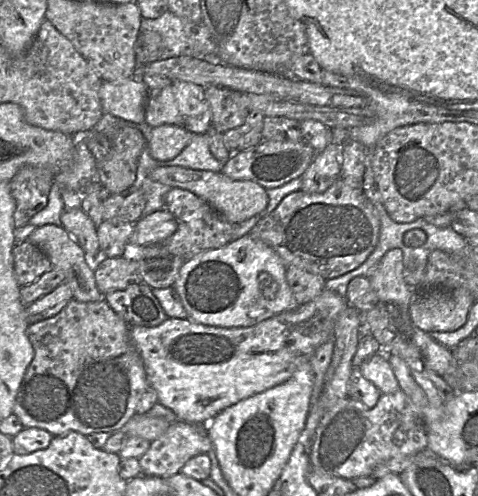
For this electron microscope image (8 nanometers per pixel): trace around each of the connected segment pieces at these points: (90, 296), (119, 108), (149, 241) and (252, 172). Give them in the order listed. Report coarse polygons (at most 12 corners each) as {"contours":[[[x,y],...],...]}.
{"contours":[[[63,226],[36,227],[27,241],[64,271],[74,299],[103,299],[82,247]],[[140,76],[103,81],[102,110],[145,121],[149,89]],[[167,210],[133,225],[130,247],[160,243],[177,230]],[[263,140],[220,172],[268,190],[301,177],[316,152]]]}

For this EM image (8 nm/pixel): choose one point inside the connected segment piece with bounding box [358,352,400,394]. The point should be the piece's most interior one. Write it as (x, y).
(376, 369)

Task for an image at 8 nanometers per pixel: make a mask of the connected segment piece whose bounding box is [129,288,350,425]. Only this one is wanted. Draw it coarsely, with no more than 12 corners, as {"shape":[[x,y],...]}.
{"shape":[[324,289],[256,325],[130,326],[179,421],[288,380],[334,334]]}

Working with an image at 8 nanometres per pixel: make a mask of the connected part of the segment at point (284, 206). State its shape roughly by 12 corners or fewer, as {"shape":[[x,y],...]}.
{"shape":[[341,178],[292,192],[249,234],[325,280],[377,245],[377,210]]}

